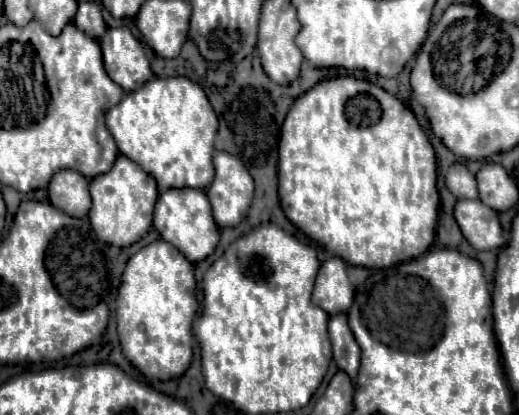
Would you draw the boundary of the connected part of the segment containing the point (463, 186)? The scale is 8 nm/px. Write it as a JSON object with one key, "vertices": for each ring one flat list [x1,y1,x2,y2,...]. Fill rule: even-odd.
{"vertices":[[460,162,450,166,446,174,446,186,456,198,478,198,474,174]]}

